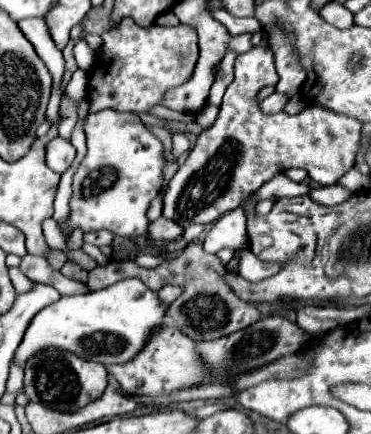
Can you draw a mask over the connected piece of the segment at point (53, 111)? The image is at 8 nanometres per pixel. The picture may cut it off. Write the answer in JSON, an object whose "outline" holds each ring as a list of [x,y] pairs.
{"outline":[[[22,19],[18,23],[18,27],[22,29],[22,33],[30,39],[30,43],[34,45],[36,53],[46,61],[46,65],[50,67],[50,75],[52,75],[52,95],[50,95],[50,103],[46,109],[48,119],[54,123],[56,115],[58,115],[58,105],[60,105],[60,97],[62,97],[62,73],[64,73],[64,57],[62,53],[56,49],[54,39],[48,31],[48,25],[44,19]]]}

